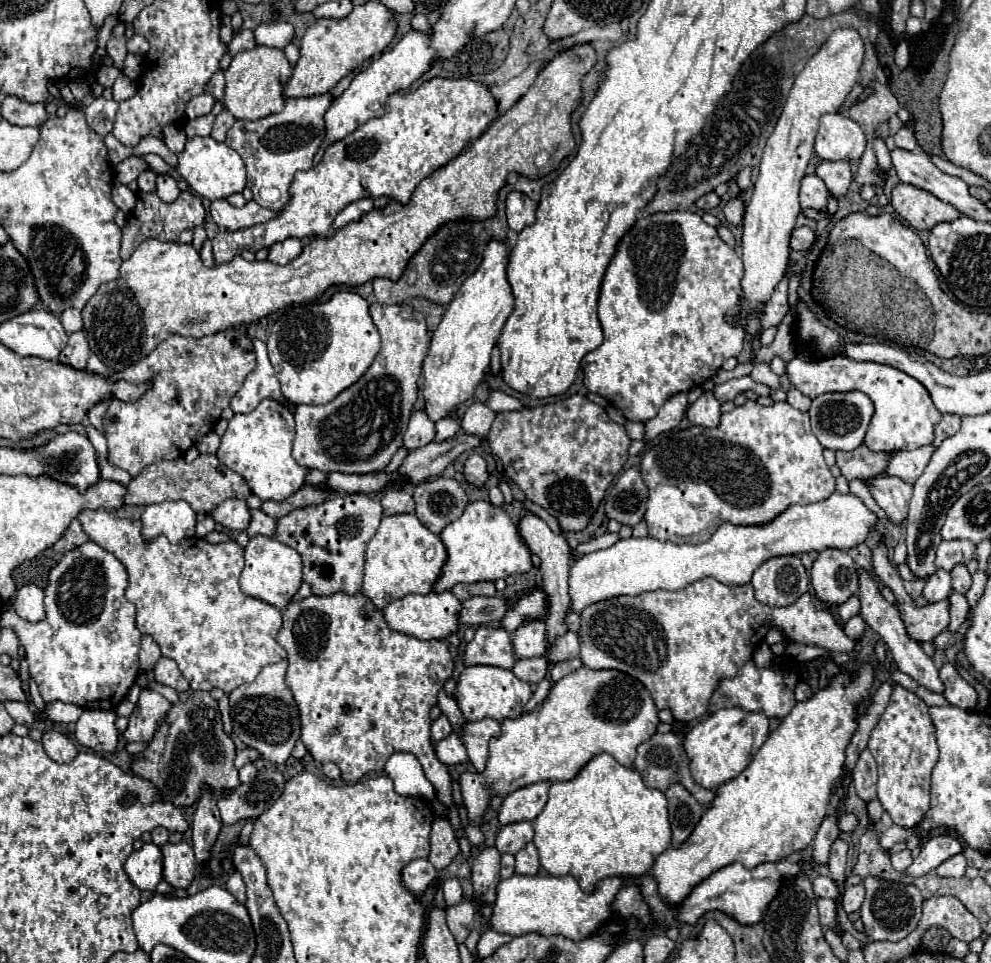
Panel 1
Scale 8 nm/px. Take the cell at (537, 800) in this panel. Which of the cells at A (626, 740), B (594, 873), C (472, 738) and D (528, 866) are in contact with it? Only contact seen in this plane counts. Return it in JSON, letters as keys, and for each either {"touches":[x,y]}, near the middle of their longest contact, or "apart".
{"A":{"touches":[526,785]},"B":{"touches":[545,802]},"C":"apart","D":"apart"}

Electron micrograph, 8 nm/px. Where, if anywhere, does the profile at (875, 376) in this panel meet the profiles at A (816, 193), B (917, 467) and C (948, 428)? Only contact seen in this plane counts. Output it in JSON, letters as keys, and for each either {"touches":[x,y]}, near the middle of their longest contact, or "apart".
{"A":"apart","B":{"touches":[912,449]},"C":{"touches":[934,428]}}

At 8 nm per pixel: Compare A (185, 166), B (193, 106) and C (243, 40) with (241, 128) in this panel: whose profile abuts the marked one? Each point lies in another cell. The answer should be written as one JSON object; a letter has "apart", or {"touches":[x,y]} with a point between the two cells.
{"A":{"touches":[241,159]},"B":"apart","C":"apart"}

